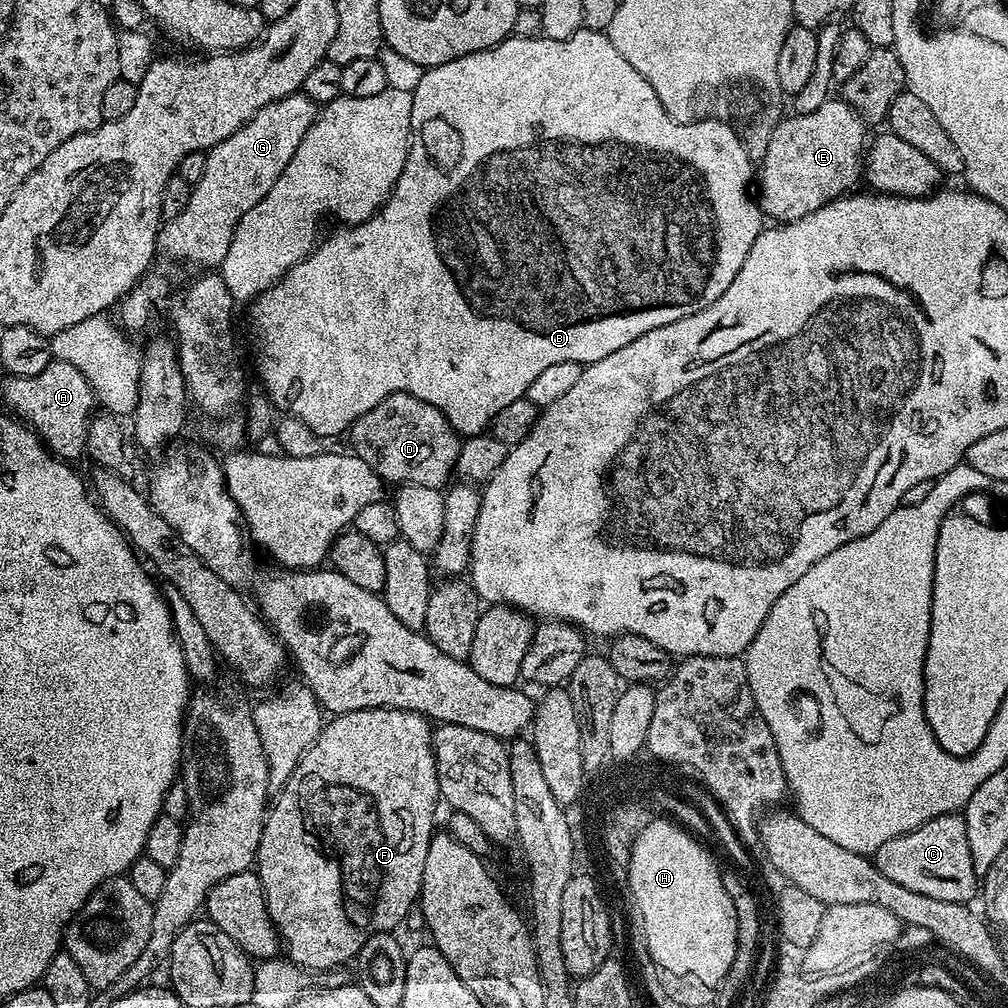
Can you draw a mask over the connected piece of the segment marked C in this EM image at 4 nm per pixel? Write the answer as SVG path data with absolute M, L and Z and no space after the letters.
M951 812L934 818L890 842L882 842L874 854L874 863L886 878L894 882L948 882L950 898L968 904L978 896L978 877L970 858L970 842L966 838L963 815Z

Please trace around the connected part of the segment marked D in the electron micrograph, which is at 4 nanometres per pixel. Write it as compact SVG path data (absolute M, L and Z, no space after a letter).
M405 392L390 394L374 410L366 410L362 418L352 423L351 436L351 451L374 469L381 481L389 480L392 486L417 484L438 489L453 479L462 443L443 412Z

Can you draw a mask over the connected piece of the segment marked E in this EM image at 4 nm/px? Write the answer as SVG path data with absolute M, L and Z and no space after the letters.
M829 98L818 106L818 110L810 110L810 114L785 115L769 132L768 148L758 164L761 213L772 222L801 220L806 218L806 214L814 214L814 210L851 193L855 189L852 187L862 180L862 161L866 151L864 131L866 125L863 118L843 98Z

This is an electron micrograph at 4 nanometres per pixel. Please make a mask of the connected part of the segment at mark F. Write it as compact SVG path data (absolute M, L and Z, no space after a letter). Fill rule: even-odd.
M367 708L333 715L321 728L314 746L310 746L310 750L306 750L306 754L298 762L294 774L290 774L286 786L275 797L274 803L266 813L262 838L256 851L254 871L260 877L268 916L272 920L272 925L276 927L276 933L280 935L280 943L287 959L293 964L305 970L318 968L317 971L322 974L339 969L347 960L352 962L357 959L363 944L371 936L391 933L407 918L411 908L413 911L414 905L420 899L422 870L426 866L426 850L430 850L430 842L437 827L435 826L436 803L439 805L442 800L436 773L436 756L432 753L433 731L433 725L428 717L420 716L410 710Z

